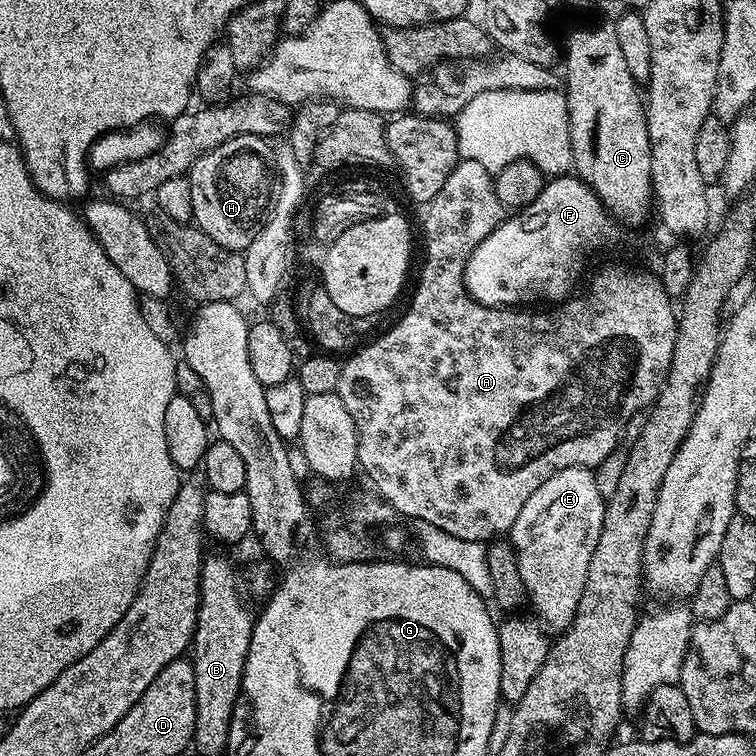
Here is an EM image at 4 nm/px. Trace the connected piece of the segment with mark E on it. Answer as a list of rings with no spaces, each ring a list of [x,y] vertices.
[[[567,468],[558,470],[534,494],[530,494],[526,506],[522,506],[510,533],[510,543],[518,558],[518,570],[522,570],[522,582],[527,603],[532,603],[535,615],[549,633],[564,632],[574,622],[582,590],[586,586],[586,574],[590,570],[590,557],[598,546],[598,534],[602,534],[604,505],[606,501],[598,494],[598,482],[594,482],[591,468]]]

